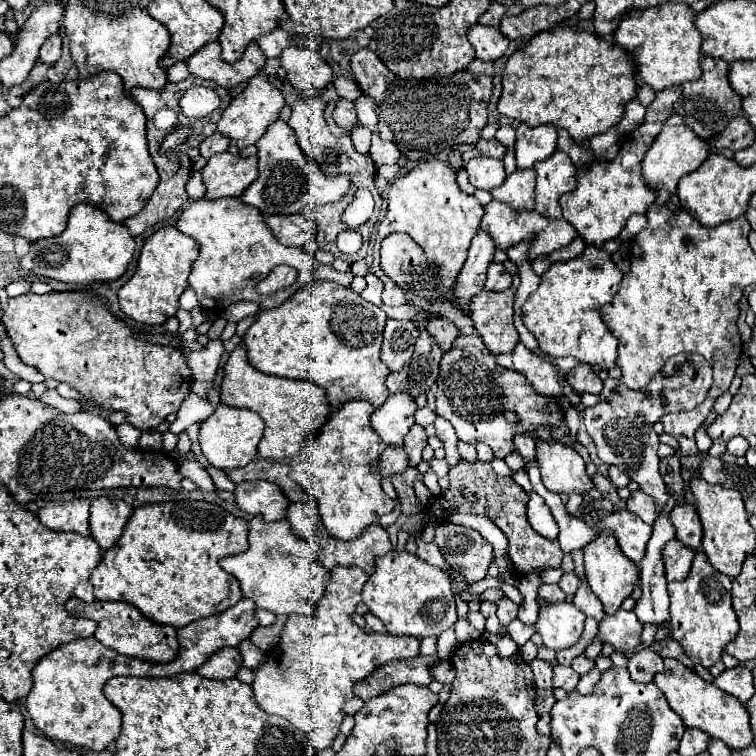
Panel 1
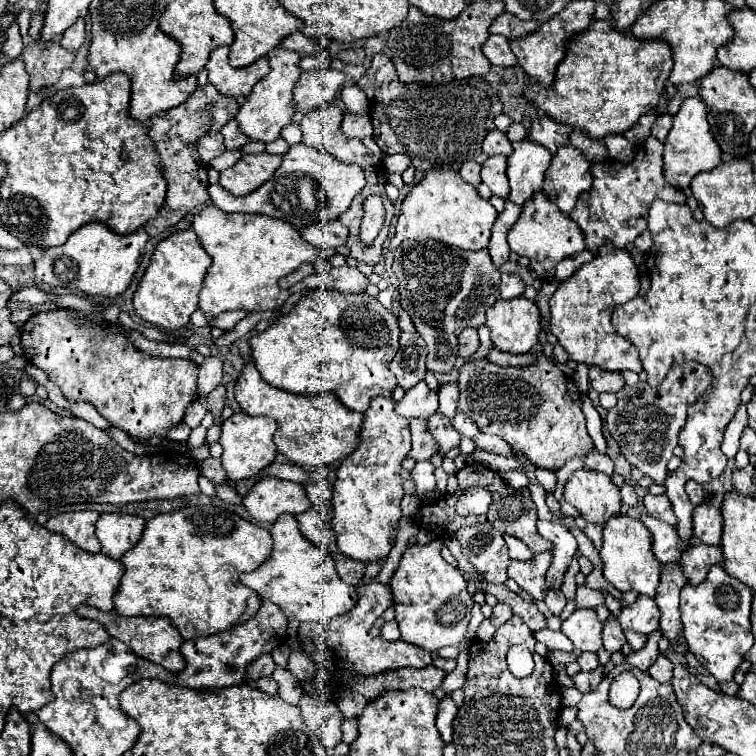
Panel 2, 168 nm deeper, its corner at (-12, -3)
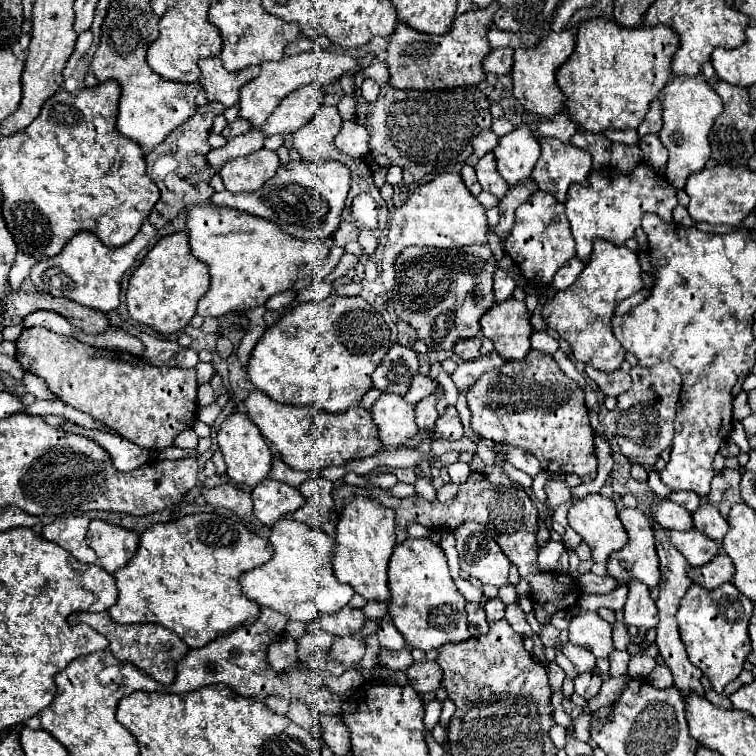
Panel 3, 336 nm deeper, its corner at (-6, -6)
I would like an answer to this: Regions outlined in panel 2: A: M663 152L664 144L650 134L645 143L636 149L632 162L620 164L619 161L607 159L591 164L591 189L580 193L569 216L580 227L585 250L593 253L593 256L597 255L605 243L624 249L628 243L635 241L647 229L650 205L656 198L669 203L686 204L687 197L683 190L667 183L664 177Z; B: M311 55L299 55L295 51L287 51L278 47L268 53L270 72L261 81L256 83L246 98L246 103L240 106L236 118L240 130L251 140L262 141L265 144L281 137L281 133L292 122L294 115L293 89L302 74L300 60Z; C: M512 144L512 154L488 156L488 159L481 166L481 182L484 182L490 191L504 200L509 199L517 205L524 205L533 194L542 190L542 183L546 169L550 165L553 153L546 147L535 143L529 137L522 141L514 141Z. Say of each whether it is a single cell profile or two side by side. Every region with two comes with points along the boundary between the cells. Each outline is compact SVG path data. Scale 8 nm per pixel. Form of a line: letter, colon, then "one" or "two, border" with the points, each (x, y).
A: one
B: one
C: two, border (507, 156), (505, 169), (509, 189), (507, 198)

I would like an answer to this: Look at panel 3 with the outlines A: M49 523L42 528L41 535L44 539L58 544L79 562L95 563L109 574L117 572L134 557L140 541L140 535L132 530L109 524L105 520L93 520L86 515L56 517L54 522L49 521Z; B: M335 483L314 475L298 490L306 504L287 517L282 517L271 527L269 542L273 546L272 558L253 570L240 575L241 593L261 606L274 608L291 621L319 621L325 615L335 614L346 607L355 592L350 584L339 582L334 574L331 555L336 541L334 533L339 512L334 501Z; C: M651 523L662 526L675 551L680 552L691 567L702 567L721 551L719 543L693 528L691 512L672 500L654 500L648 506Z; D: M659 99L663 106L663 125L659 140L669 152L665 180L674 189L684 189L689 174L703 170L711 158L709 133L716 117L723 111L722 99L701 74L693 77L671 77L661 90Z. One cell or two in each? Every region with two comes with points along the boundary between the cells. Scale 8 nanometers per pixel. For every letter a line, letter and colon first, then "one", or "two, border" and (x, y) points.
A: two, border (91, 519), (87, 525), (85, 543), (93, 551), (96, 557), (95, 562)
B: two, border (288, 517), (302, 521), (309, 527), (314, 527), (330, 534)
C: two, border (692, 529), (681, 531), (667, 528), (665, 530)
D: one

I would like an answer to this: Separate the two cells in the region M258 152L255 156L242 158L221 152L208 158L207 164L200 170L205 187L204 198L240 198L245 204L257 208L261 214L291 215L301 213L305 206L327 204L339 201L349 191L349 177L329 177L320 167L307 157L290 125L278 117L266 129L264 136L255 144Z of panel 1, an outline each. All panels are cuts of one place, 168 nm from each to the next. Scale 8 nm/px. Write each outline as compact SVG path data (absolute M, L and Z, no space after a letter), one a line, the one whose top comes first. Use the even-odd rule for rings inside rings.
M278 117L255 144L258 152L259 176L240 196L240 200L257 208L261 214L291 215L301 213L305 206L339 201L349 191L349 177L329 177L307 157L290 125Z
M221 152L207 159L207 164L200 170L205 187L204 198L240 198L243 192L259 176L257 155L242 158Z

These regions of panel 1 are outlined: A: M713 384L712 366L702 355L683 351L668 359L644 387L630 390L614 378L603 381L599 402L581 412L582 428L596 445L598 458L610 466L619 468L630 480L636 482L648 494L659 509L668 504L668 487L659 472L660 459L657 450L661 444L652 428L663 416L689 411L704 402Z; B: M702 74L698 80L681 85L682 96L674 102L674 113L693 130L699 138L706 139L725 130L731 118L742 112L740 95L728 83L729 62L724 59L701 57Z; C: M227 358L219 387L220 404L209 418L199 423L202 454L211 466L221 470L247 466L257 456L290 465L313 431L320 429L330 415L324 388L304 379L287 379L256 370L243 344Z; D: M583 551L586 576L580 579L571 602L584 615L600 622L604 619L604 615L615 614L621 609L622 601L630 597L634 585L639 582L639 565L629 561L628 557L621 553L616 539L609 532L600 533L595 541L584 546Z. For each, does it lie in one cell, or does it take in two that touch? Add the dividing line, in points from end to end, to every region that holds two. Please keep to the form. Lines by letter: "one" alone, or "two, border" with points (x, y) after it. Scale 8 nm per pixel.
A: one
B: one
C: two, border (220, 404), (244, 407), (259, 415), (263, 431), (256, 446), (257, 455)
D: two, border (585, 577), (589, 588), (599, 599), (605, 614)

